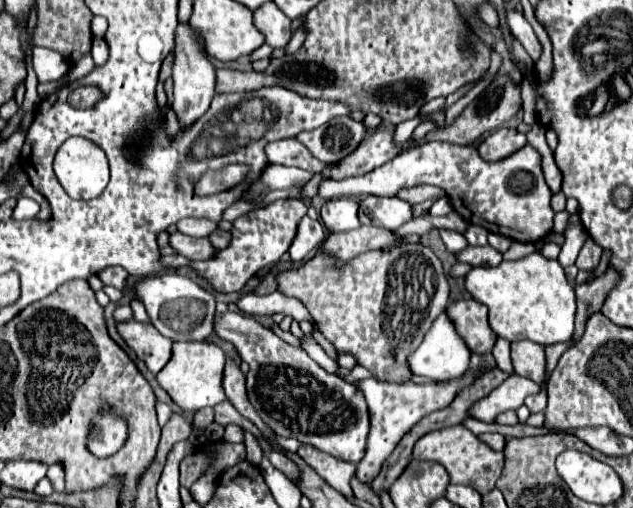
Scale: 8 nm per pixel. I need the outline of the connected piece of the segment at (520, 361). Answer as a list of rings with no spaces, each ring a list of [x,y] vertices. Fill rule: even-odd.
[[[533,341],[511,343],[511,359],[515,373],[527,379],[533,379],[537,385],[545,385],[547,381],[547,359],[545,347]]]

